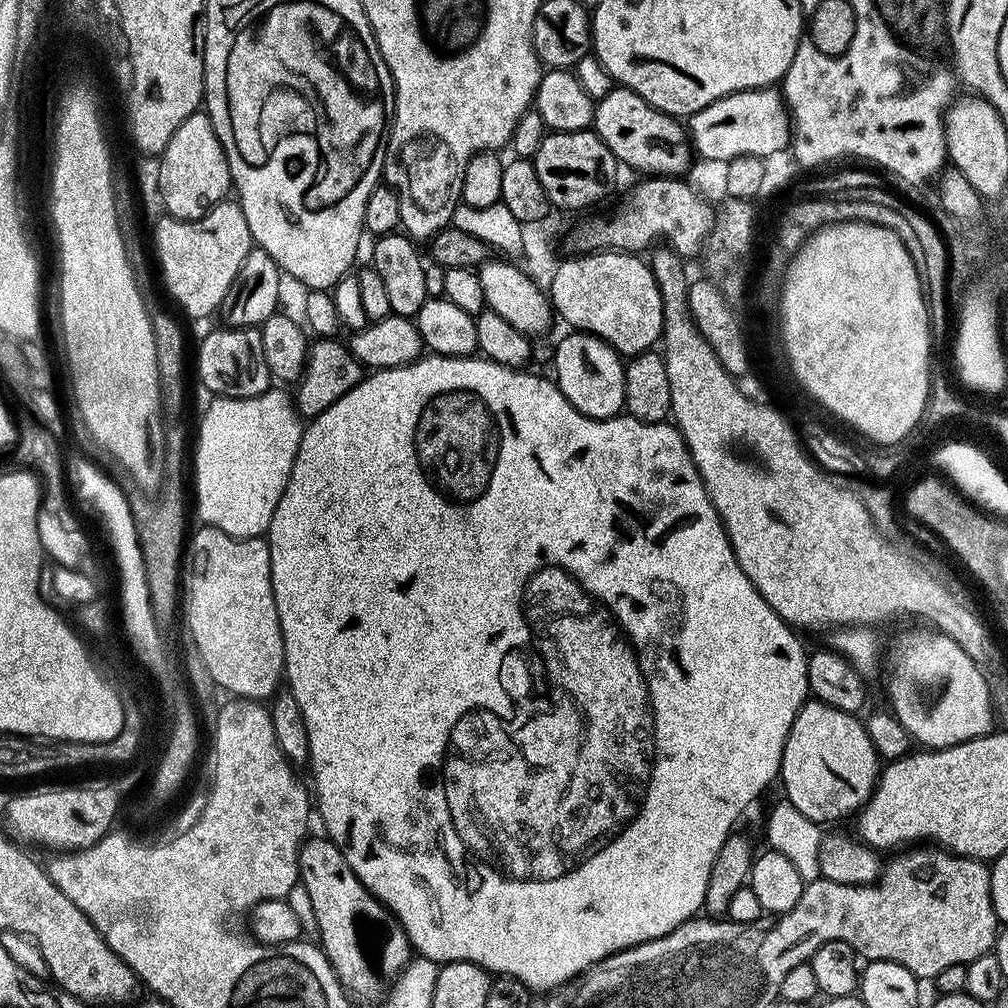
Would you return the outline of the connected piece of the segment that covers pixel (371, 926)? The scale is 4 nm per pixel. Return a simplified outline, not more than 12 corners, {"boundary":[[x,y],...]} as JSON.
{"boundary":[[323,835],[300,878],[353,1001],[383,1001],[413,959],[400,921]]}

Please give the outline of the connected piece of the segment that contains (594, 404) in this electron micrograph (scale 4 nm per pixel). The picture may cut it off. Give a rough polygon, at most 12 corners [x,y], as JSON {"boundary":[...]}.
{"boundary":[[575,330],[556,348],[554,383],[583,416],[624,408],[625,361]]}

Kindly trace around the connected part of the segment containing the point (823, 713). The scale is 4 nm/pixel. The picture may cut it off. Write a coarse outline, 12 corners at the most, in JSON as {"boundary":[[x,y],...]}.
{"boundary":[[809,698],[778,780],[819,826],[859,813],[882,764],[865,721]]}

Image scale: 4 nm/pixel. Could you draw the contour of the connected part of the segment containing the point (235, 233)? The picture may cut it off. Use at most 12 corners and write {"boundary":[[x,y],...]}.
{"boundary":[[225,198],[152,236],[169,294],[200,320],[254,247]]}

